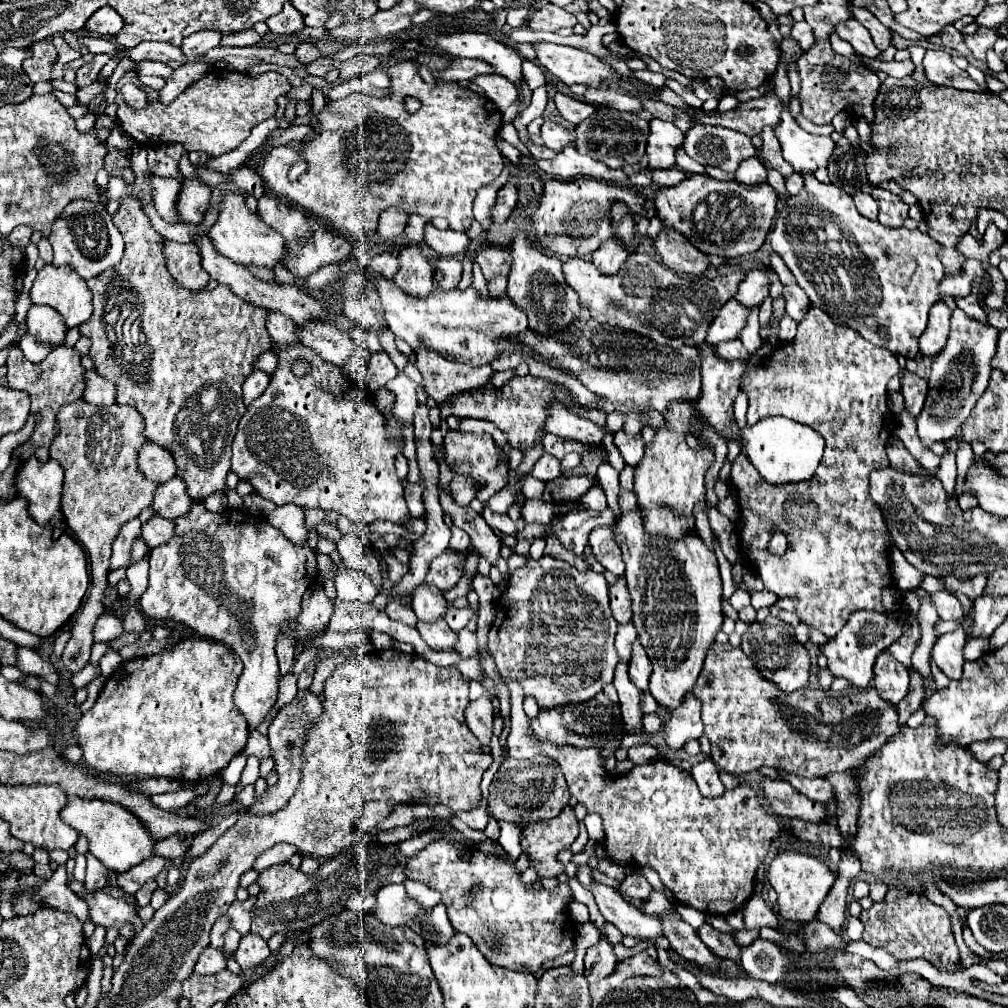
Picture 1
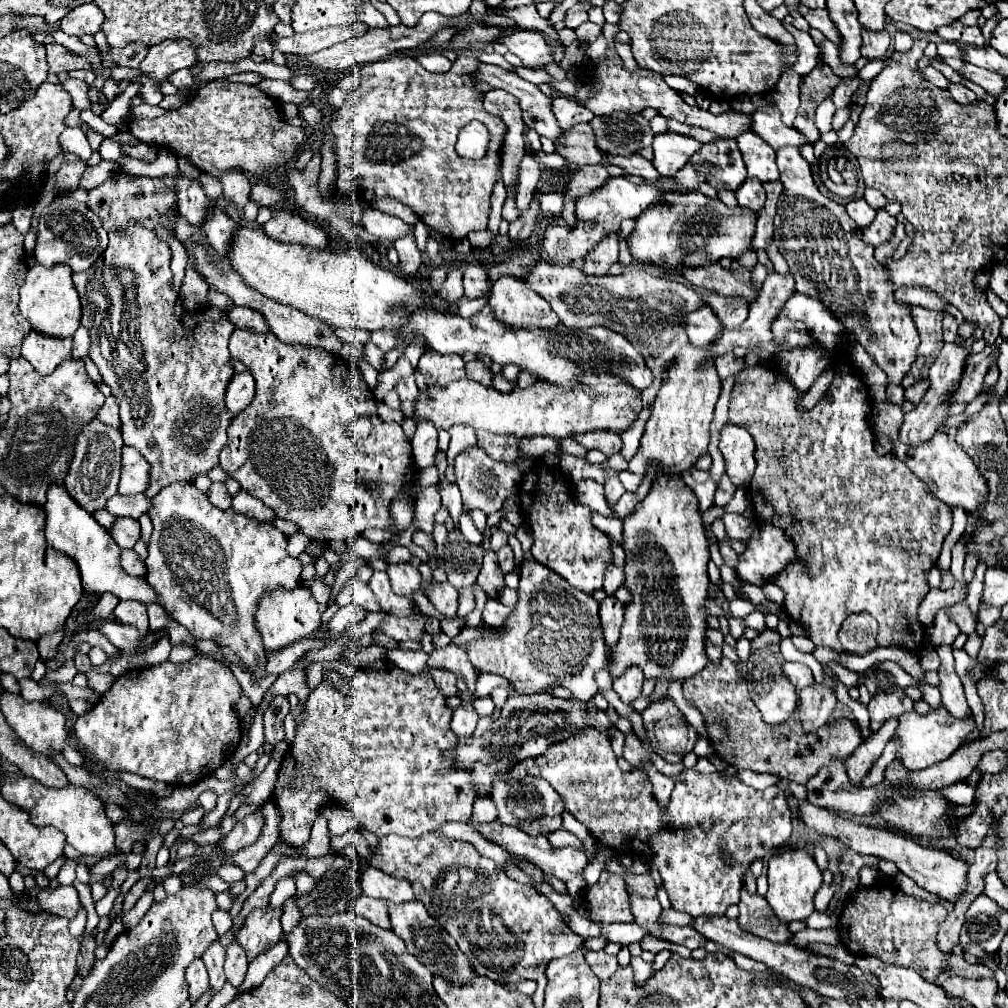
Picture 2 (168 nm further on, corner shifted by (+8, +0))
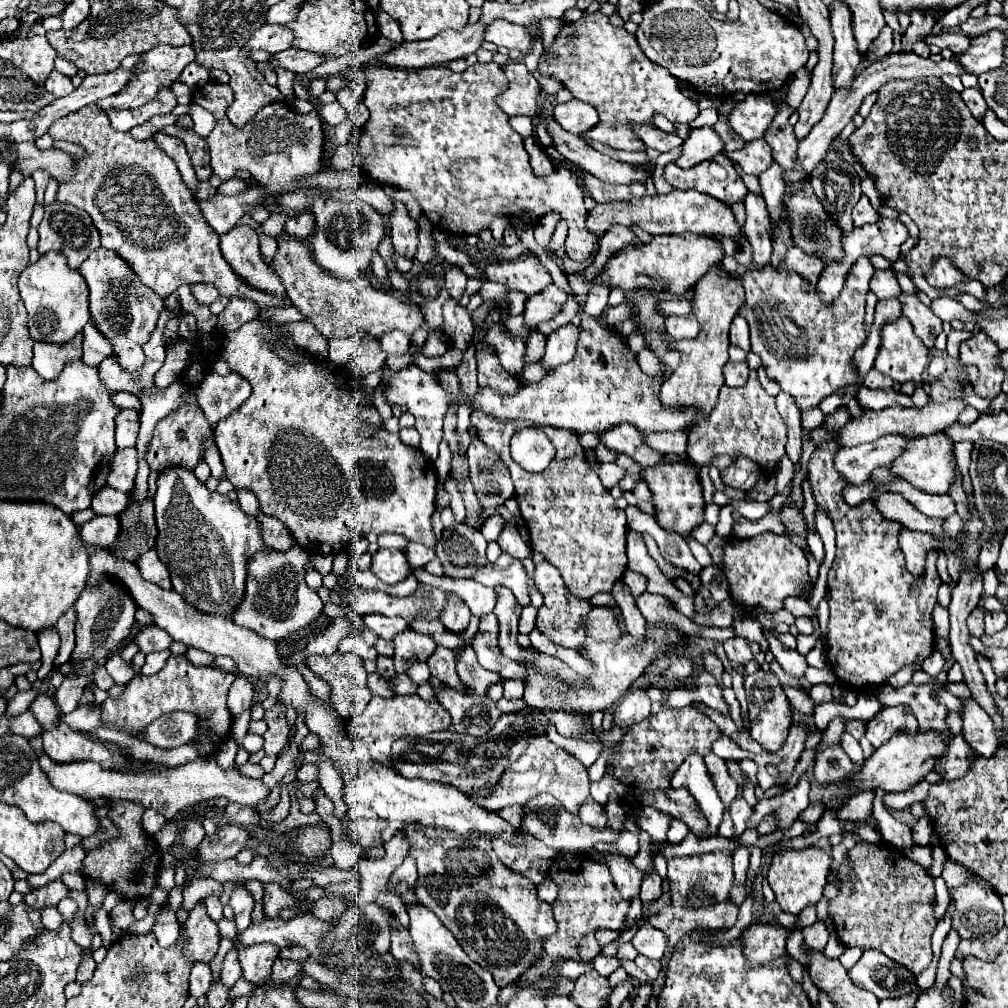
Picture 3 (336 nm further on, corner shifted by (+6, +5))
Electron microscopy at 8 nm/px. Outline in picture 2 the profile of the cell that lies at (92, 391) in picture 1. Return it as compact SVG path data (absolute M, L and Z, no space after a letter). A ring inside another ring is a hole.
M108 397L104 407L98 411L98 419L104 423L104 425L110 425L114 429L120 429L120 415L118 415L118 403L114 397Z

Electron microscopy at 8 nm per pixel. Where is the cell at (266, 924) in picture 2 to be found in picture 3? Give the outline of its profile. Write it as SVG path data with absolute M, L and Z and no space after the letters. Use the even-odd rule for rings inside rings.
M254 944L252 948L238 948L244 978L254 984L264 984L270 978L270 968L278 952L280 948L274 944Z

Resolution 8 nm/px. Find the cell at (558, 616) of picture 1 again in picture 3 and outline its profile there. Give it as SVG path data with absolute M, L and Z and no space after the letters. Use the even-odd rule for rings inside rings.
M548 562L536 564L534 568L534 580L536 586L540 590L540 594L544 596L544 604L538 610L536 616L536 628L552 642L558 642L562 648L572 648L576 652L584 650L584 640L588 638L588 628L584 628L584 616L588 616L588 612L592 610L592 604L588 600L580 600L574 598L568 588L564 588L562 576L560 572L556 572L556 568Z

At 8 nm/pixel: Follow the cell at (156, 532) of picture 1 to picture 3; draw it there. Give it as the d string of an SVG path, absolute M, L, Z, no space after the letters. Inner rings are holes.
M94 516L80 528L84 542L88 540L90 544L102 544L106 548L112 546L112 540L116 540L116 532L120 532L118 516Z

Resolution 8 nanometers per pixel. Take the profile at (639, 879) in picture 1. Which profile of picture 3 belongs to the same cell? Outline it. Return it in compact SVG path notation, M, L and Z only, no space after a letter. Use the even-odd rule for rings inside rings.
M652 872L652 874L644 876L640 900L650 902L650 900L656 900L660 894L662 894L662 878L658 876L658 872Z

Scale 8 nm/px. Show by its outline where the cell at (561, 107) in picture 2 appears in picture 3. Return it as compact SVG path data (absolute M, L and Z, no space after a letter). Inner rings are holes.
M570 100L570 102L558 104L554 108L554 118L560 122L560 126L564 130L568 130L572 134L582 134L598 122L596 108L580 102L580 100Z

